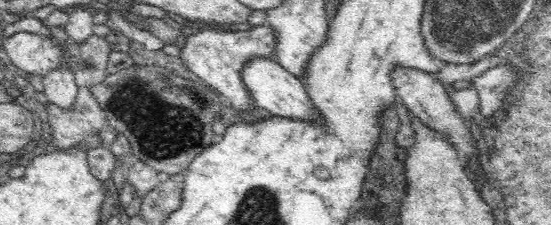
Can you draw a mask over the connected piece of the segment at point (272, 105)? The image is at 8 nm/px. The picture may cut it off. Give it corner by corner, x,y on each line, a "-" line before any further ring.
255,57
246,61
241,77
254,104
266,110
271,116
294,120
314,120
314,123
320,121
321,115
316,110
316,102
311,97
309,89
302,86
299,77
292,76
275,58

